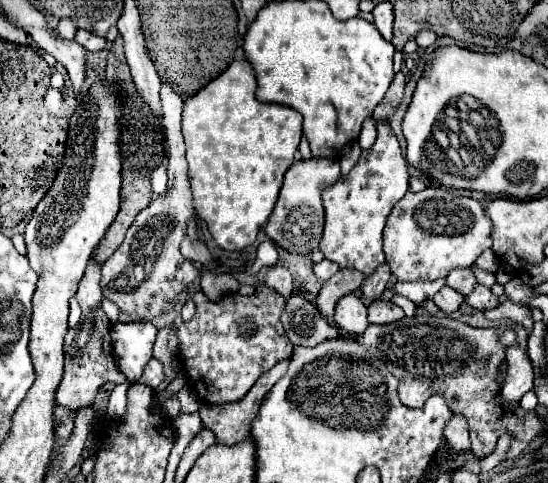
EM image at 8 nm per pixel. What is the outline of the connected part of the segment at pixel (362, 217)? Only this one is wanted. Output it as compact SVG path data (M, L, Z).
M388 123L378 125L378 137L376 137L376 143L372 145L372 149L364 151L360 155L358 163L344 179L338 179L338 183L324 189L324 193L322 193L324 209L326 209L326 225L324 225L324 235L320 241L320 251L324 253L324 257L338 263L340 267L354 267L354 269L362 271L364 275L372 275L382 263L386 263L384 251L382 251L382 229L384 229L386 219L392 213L394 205L408 191L408 177L410 177L408 163L402 155L396 135L392 133Z

